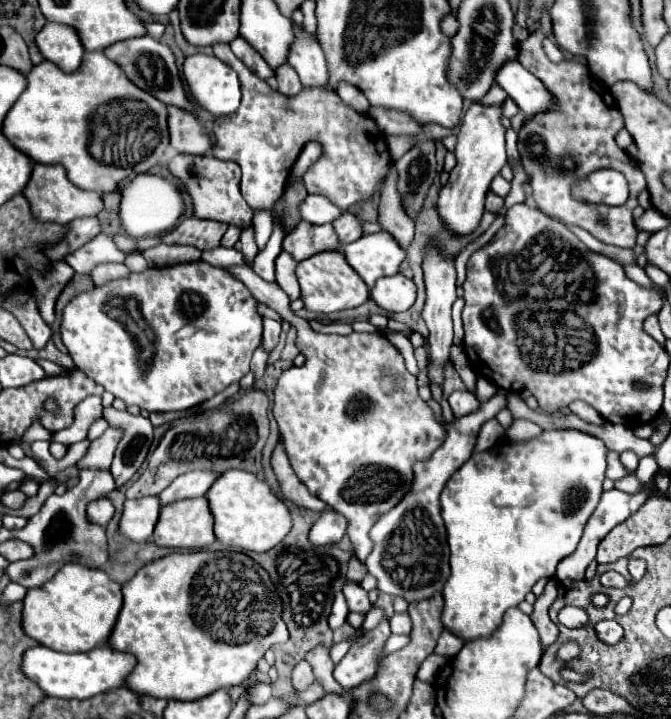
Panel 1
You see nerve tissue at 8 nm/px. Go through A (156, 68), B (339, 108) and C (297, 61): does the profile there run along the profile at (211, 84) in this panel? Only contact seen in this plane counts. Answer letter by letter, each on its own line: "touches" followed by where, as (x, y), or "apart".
A: touches (186, 89)
B: touches (238, 81)
C: apart

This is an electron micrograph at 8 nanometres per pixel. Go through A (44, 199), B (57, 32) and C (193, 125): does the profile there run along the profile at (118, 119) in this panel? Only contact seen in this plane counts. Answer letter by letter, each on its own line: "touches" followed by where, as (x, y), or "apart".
A: touches (67, 177)
B: touches (61, 69)
C: touches (167, 126)

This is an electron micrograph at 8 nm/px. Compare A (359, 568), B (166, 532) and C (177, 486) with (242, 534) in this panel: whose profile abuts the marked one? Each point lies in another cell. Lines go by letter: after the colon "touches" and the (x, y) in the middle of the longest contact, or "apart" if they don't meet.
A: apart
B: touches (212, 519)
C: touches (210, 486)

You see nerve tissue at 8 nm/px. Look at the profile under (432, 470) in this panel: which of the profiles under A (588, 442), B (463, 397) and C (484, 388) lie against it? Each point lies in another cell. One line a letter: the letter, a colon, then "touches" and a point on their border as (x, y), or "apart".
A: touches (444, 524)
B: touches (471, 413)
C: touches (491, 397)

